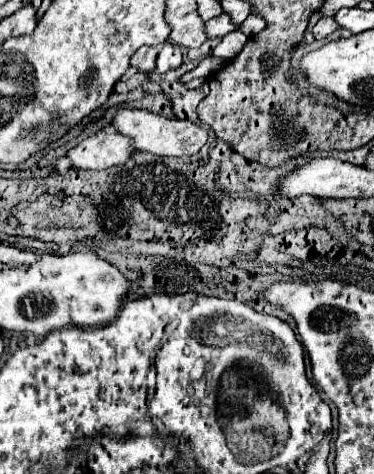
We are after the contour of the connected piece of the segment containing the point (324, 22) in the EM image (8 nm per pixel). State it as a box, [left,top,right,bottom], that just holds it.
[312,17,338,39]

